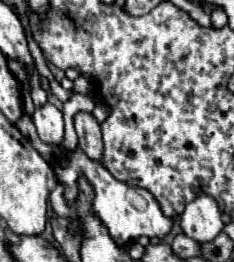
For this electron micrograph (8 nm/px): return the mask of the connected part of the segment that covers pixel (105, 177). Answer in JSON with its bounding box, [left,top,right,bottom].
[55,150,173,246]

